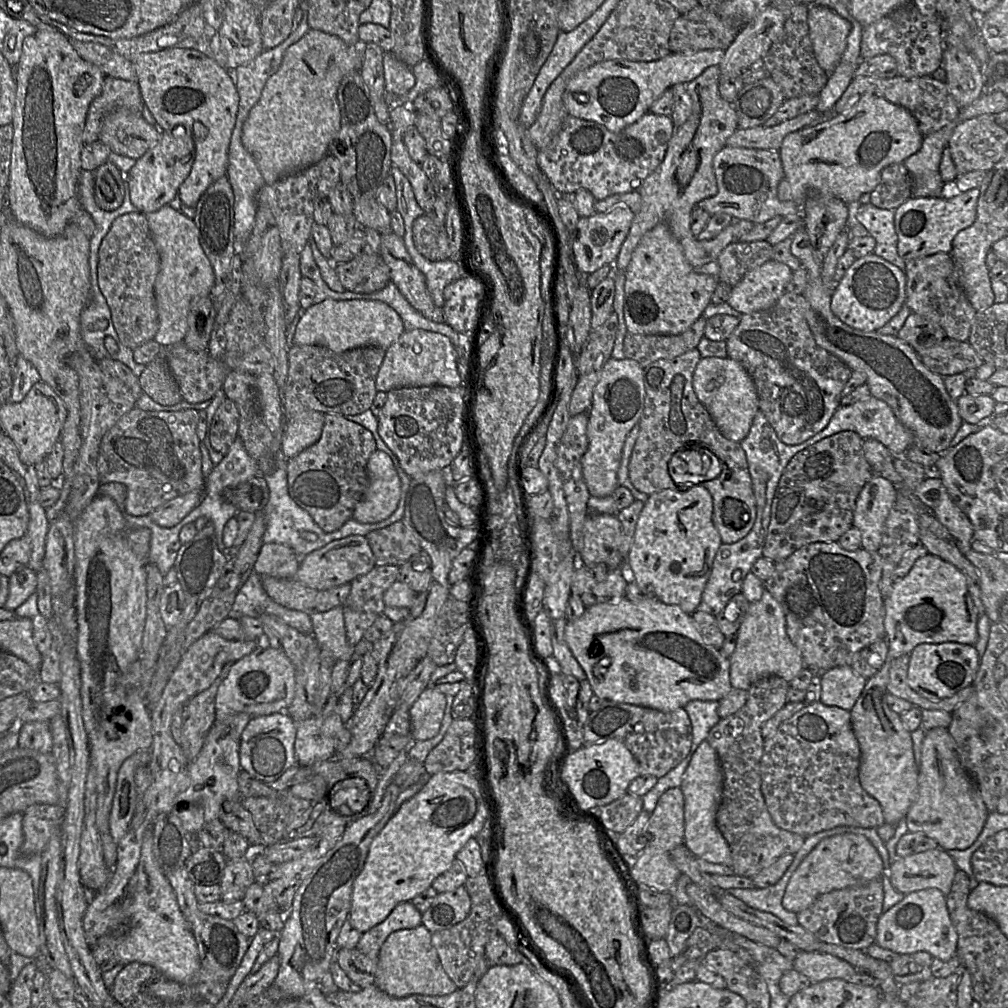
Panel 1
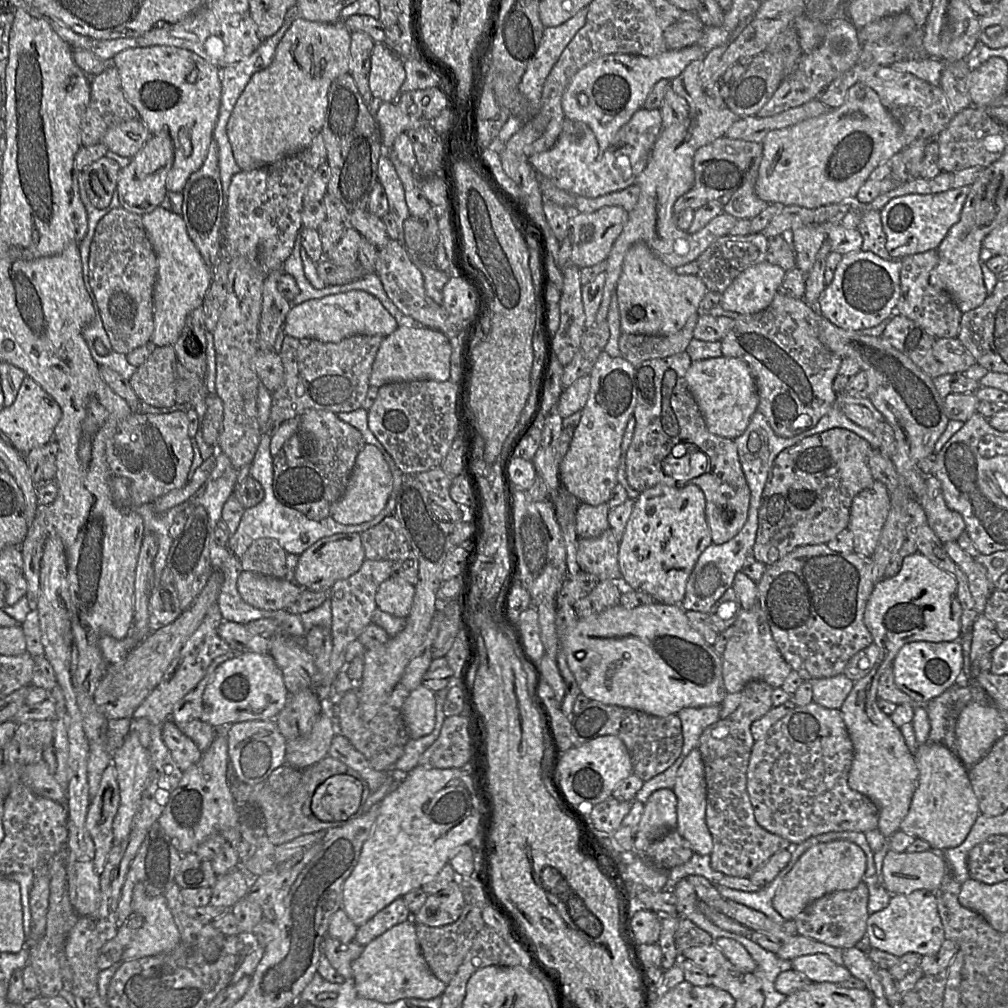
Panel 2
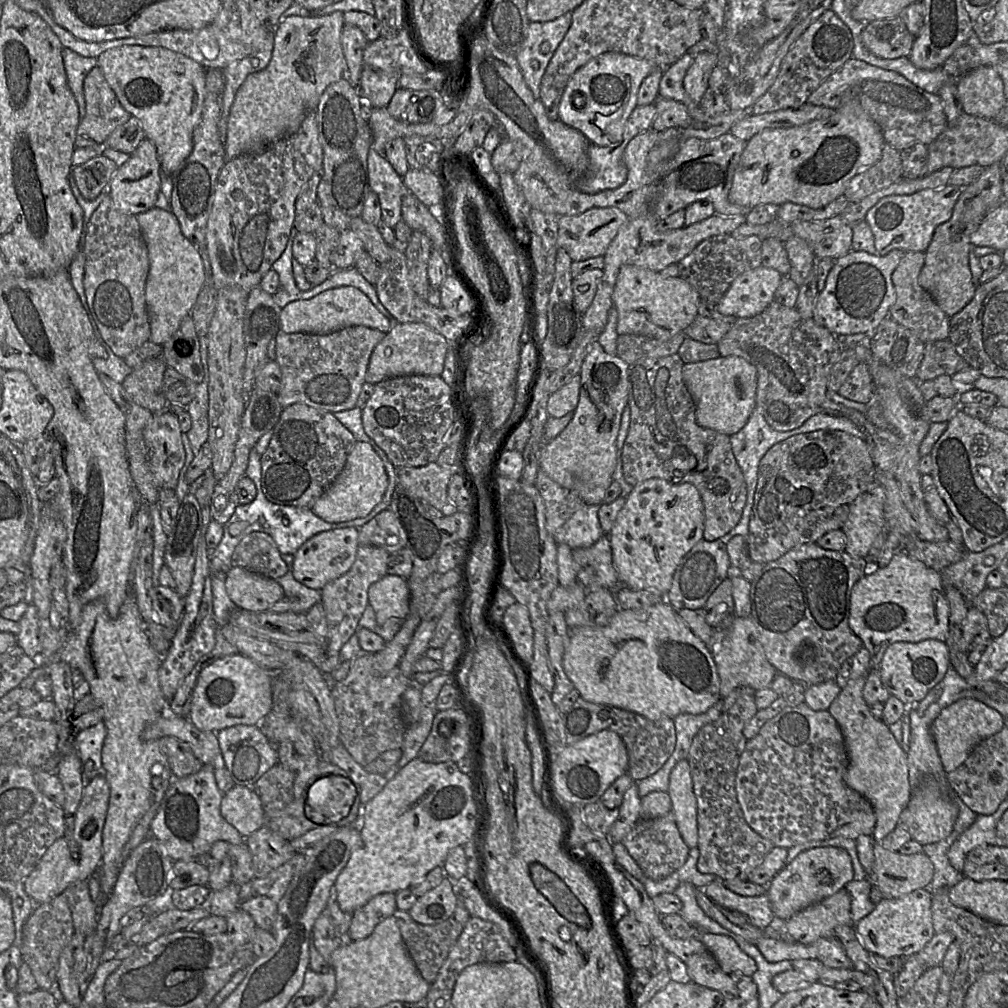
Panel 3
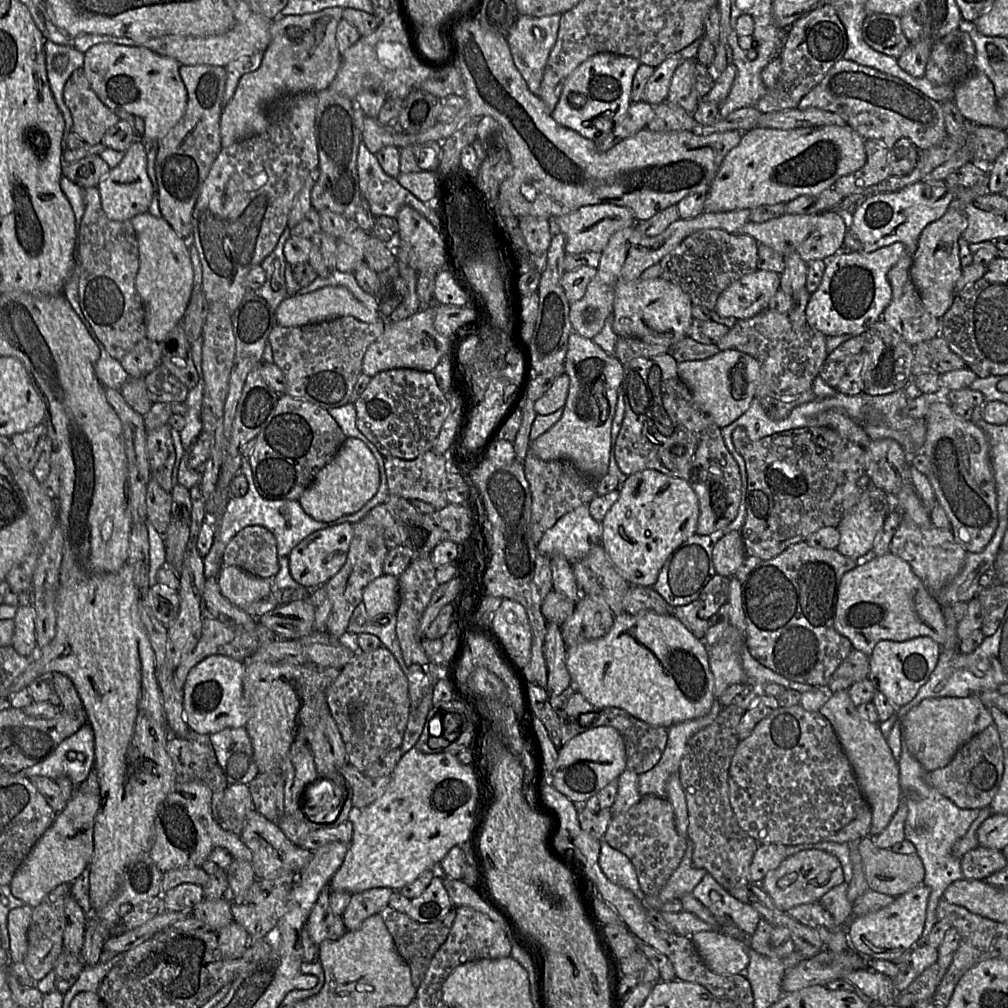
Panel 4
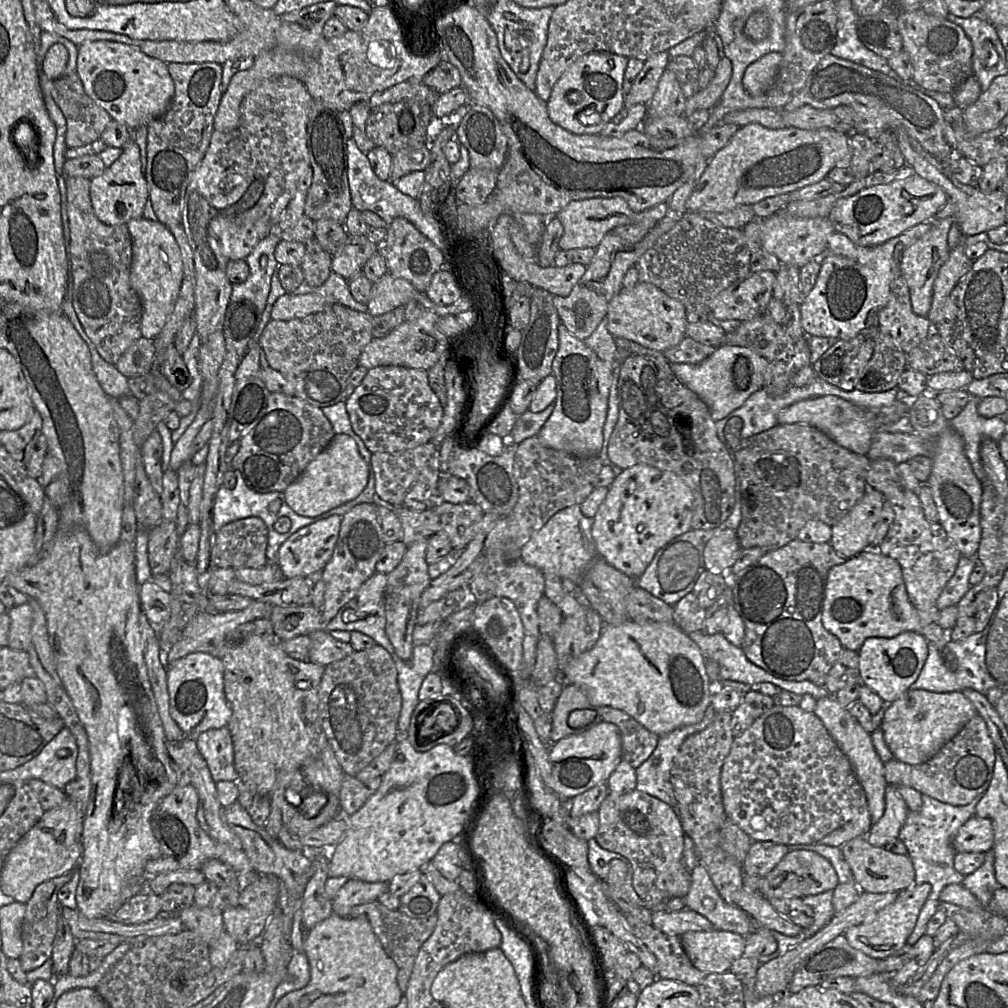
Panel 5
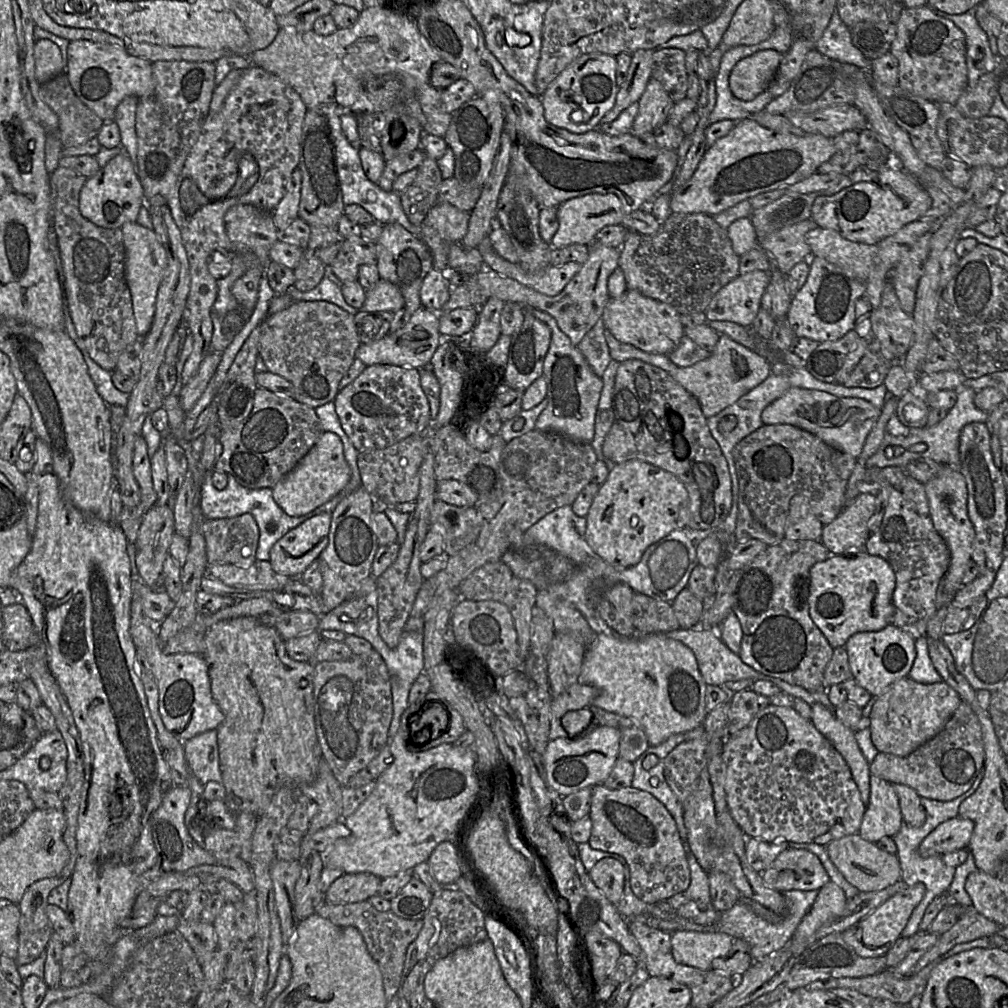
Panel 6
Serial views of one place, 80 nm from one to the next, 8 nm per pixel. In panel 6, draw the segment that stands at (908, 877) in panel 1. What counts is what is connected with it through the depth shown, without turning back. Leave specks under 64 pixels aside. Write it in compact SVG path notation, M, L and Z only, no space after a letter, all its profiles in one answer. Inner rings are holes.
M858 834L834 840L826 846L830 860L845 879L860 892L875 892L901 880L901 867L896 854L885 852Z

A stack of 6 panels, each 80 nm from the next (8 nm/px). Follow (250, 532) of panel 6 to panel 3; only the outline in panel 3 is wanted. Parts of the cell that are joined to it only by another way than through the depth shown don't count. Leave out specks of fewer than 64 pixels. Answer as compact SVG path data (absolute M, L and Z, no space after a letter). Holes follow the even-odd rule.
M264 532L245 536L232 554L231 565L274 580L287 573L287 565L274 539Z

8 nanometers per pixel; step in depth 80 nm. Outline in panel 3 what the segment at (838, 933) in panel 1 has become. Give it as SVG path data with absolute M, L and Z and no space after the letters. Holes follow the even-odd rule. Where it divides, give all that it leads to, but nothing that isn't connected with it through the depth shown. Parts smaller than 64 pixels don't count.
M845 888L818 903L802 909L786 920L786 937L787 940L811 944L819 938L833 937L834 930L839 925L854 926L851 919L851 896Z

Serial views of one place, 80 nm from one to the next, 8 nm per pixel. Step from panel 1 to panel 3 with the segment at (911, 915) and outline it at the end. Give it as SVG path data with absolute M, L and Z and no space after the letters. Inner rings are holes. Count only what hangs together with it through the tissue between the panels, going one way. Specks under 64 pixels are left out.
M917 889L898 898L886 898L876 904L872 912L854 924L862 946L872 954L900 957L917 954L933 937L932 894L927 889Z

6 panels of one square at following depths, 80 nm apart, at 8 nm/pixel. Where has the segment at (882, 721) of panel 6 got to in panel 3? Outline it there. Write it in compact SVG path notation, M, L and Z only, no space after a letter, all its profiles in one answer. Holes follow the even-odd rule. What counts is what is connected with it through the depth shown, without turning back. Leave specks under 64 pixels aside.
M962 698L944 708L930 728L943 770L948 773L957 769L978 743L1005 727L1005 720L997 710L973 698Z

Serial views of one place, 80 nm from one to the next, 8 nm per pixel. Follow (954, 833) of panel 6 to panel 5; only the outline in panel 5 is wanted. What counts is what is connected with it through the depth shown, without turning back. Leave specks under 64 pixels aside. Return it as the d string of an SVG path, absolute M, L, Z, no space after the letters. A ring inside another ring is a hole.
M972 817L956 833L953 846L957 852L985 853L992 851L994 832L988 818Z

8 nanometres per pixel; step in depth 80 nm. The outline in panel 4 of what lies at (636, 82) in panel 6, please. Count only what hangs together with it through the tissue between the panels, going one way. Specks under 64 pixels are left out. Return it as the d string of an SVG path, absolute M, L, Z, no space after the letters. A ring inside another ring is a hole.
M676 53L666 58L655 68L645 86L643 102L656 106L666 101L671 79L682 61Z

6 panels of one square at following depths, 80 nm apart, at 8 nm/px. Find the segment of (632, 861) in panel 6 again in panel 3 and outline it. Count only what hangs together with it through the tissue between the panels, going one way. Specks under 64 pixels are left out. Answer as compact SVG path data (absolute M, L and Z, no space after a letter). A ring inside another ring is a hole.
M672 811L653 819L639 819L621 842L646 878L660 881L679 869L687 860L690 847L683 840Z

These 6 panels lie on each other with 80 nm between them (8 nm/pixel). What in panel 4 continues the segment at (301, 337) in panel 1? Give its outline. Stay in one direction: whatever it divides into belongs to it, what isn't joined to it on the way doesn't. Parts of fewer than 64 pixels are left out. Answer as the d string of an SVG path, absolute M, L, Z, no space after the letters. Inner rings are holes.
M328 286L311 293L289 296L275 311L277 323L283 327L298 327L342 316L352 316L365 323L374 323L383 318L379 312L369 310L343 286Z

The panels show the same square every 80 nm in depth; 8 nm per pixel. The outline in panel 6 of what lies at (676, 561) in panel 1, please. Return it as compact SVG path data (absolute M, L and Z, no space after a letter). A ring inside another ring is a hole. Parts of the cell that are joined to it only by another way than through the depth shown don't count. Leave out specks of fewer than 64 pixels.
M641 460L617 463L609 472L606 481L600 485L586 515L585 539L591 549L607 564L615 568L636 565L653 543L670 532L687 527L689 520L689 495L684 484L672 473Z

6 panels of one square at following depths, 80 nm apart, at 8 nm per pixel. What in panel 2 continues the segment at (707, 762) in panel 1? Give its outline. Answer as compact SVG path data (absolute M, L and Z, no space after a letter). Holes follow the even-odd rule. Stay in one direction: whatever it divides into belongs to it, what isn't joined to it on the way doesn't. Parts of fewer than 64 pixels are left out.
M697 747L686 756L680 765L673 791L677 798L677 831L690 844L693 852L704 856L710 855L713 840L706 824L707 788L704 765Z

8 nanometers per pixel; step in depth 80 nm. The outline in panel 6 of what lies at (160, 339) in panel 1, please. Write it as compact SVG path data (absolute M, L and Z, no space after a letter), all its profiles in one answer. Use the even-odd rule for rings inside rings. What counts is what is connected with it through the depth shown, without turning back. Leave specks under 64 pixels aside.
M127 222L122 225L121 231L126 252L125 278L131 294L135 322L140 336L146 336L156 313L158 289L168 266L168 251L151 227Z

